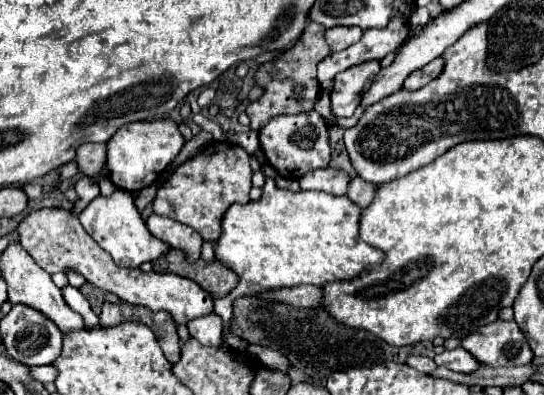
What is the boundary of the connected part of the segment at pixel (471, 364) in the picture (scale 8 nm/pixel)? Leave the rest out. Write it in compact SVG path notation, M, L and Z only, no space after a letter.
M463 347L443 351L441 355L435 355L435 363L445 365L451 371L463 371L463 373L471 373L471 371L475 371L479 367L479 363Z

